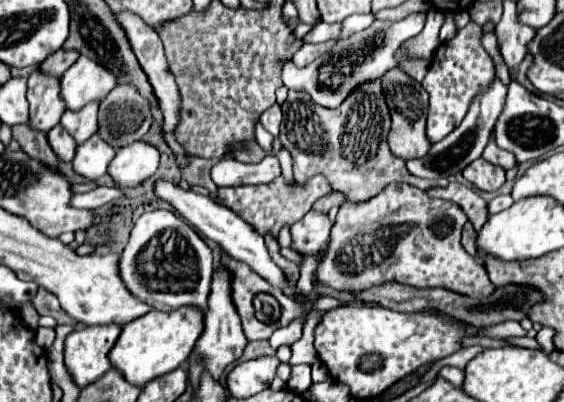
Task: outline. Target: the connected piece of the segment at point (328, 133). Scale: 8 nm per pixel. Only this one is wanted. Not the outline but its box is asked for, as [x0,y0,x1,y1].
[279,79,449,201]

